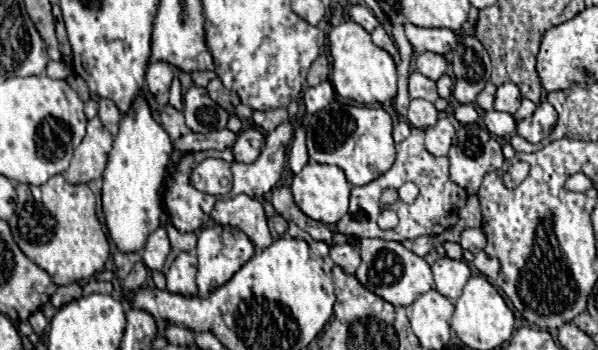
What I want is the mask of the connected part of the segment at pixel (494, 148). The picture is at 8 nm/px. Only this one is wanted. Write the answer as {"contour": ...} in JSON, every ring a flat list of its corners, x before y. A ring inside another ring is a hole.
{"contour":[[478,123,460,125,456,129,456,139,454,139,454,145,450,147,448,157,450,157,450,177,452,177,452,181,456,185,460,185,462,189,466,189,470,195,478,193,478,187,480,187,486,173,500,169,502,163,504,163,500,143]]}

